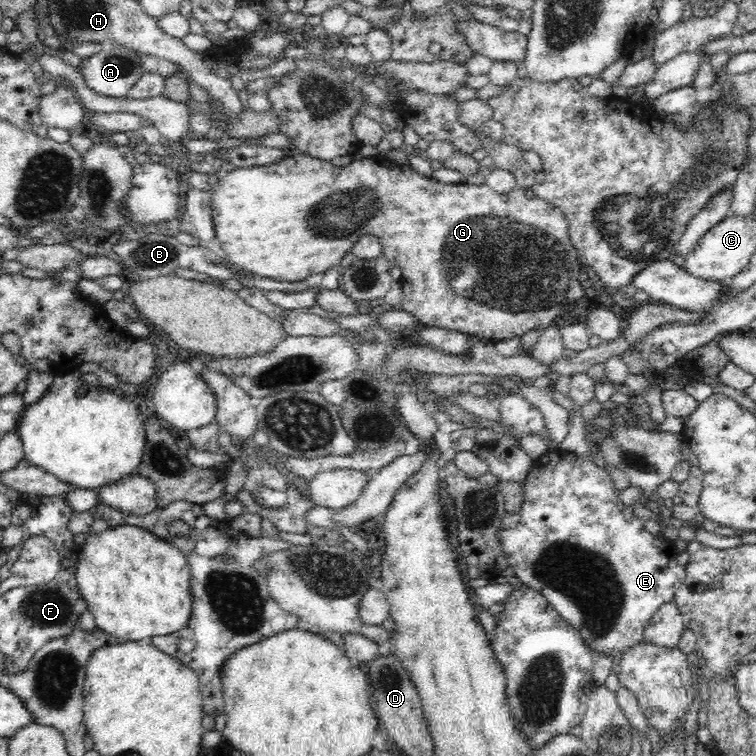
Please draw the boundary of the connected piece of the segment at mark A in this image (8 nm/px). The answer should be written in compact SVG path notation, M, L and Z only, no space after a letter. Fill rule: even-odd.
M104 44L98 54L81 59L78 69L88 89L109 97L122 98L144 73L142 57L133 49Z

